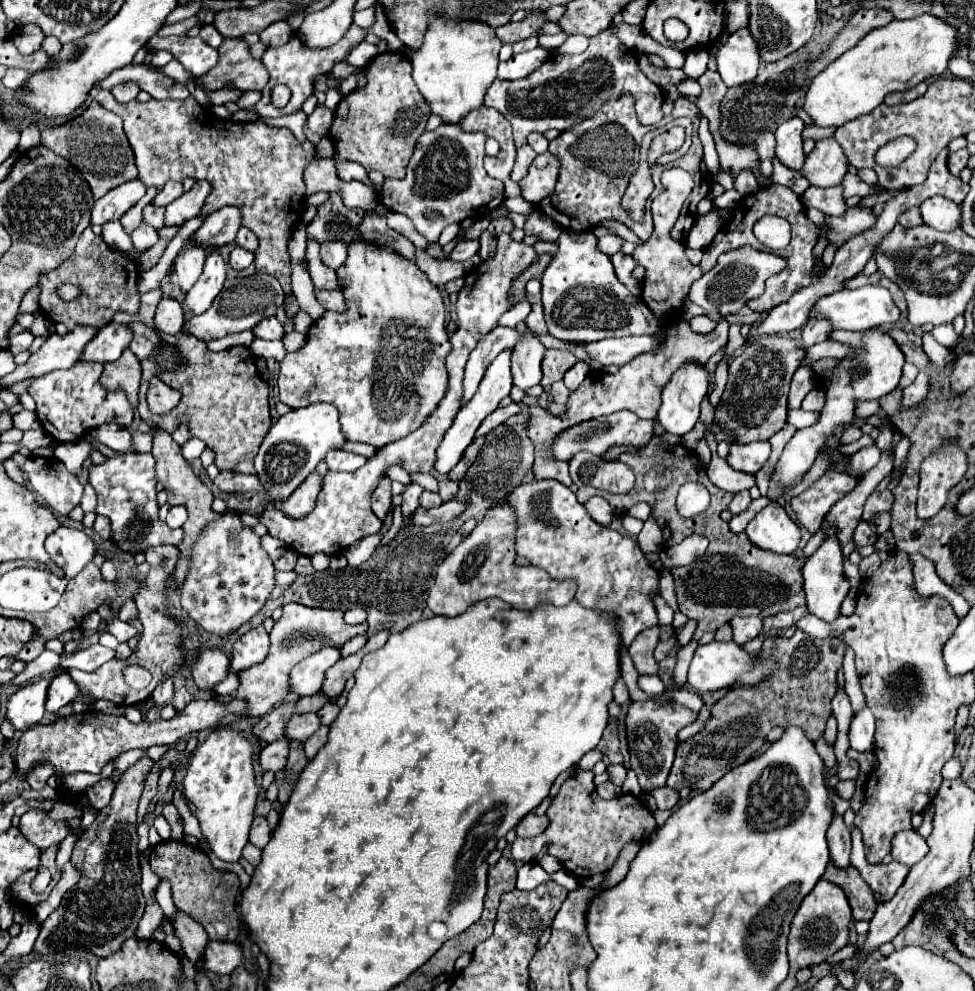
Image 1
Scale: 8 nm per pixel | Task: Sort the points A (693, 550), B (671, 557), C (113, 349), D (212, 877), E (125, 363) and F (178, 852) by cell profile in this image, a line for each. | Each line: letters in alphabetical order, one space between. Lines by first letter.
A B
C
D F
E

